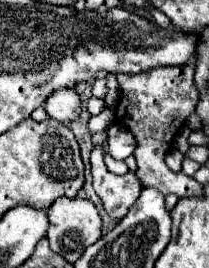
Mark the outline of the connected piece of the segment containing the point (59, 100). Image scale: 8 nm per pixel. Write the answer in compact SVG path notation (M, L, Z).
M73 88L55 90L55 94L51 94L51 98L45 102L45 110L51 118L69 124L81 114L81 100Z

